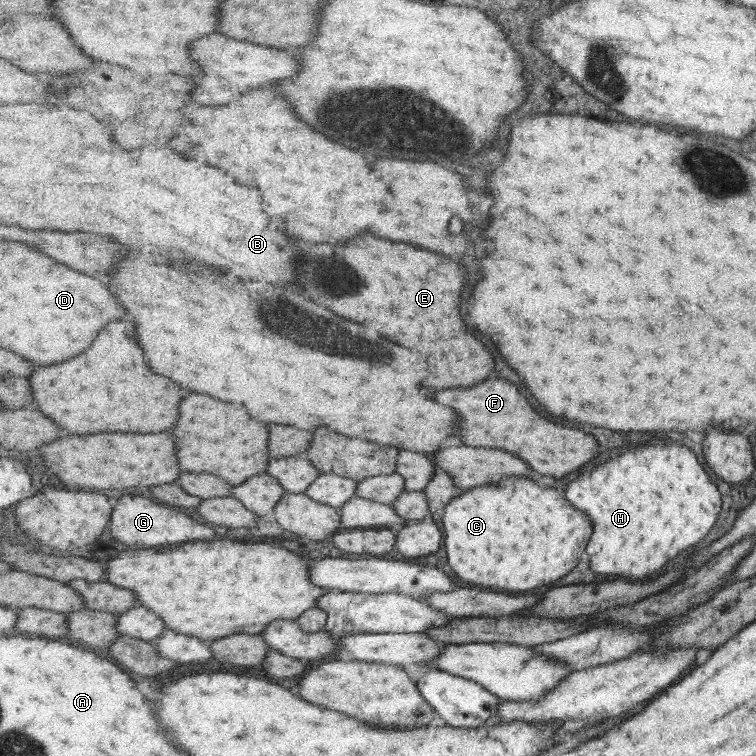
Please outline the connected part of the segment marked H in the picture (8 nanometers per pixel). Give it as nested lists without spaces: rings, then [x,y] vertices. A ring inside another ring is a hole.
[[[683,444],[631,448],[621,456],[583,468],[577,473],[577,479],[568,483],[563,494],[595,522],[595,536],[586,550],[591,570],[625,580],[653,574],[685,550],[693,551],[719,520],[722,503],[717,485],[697,460],[697,454]]]

